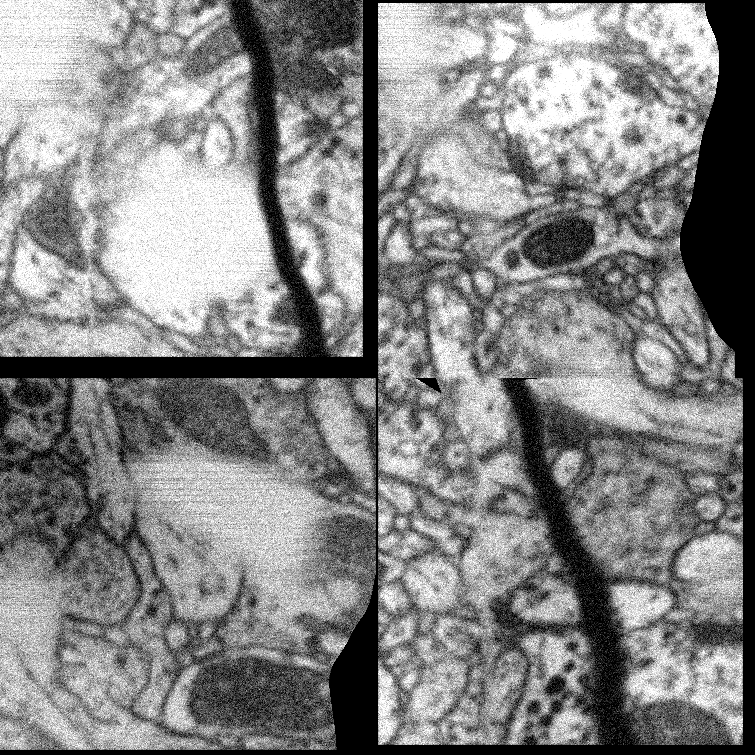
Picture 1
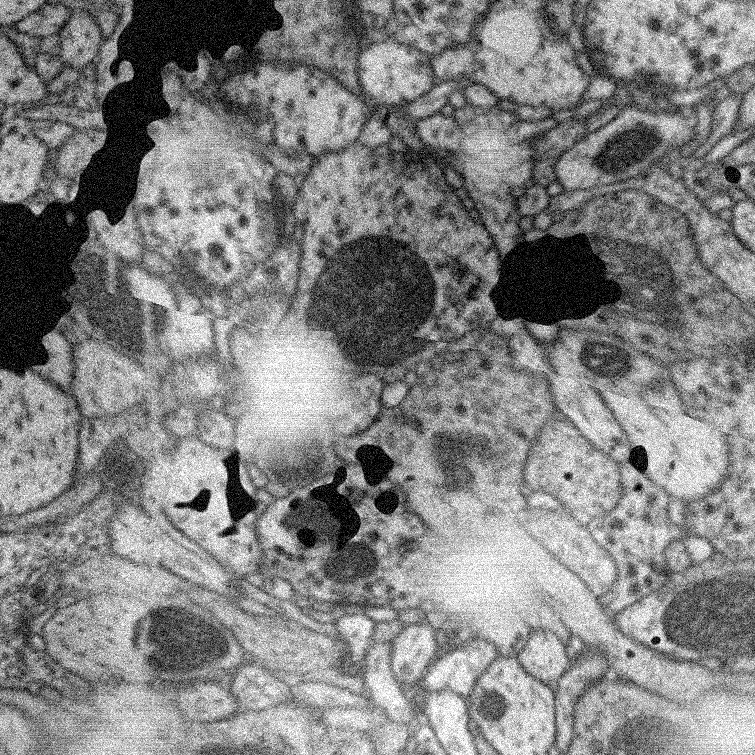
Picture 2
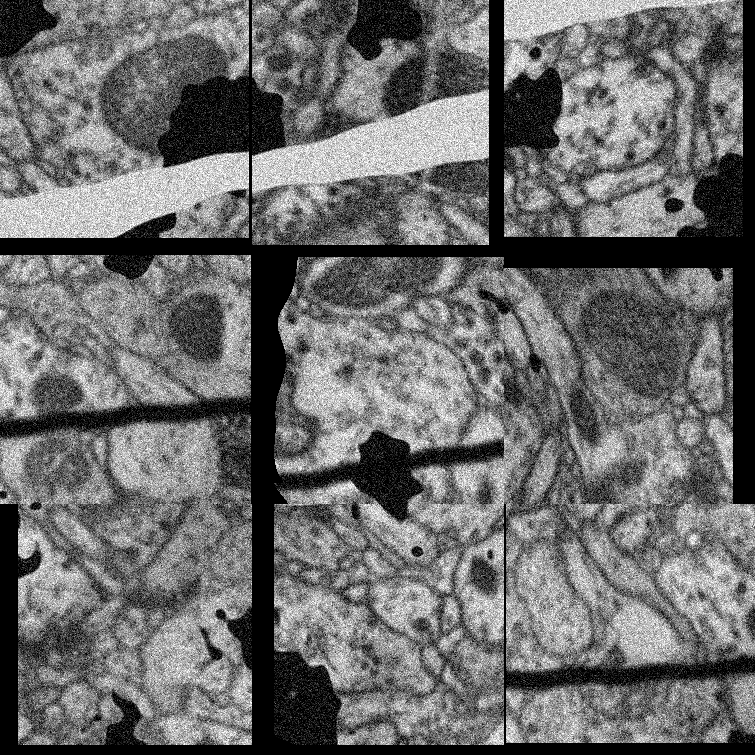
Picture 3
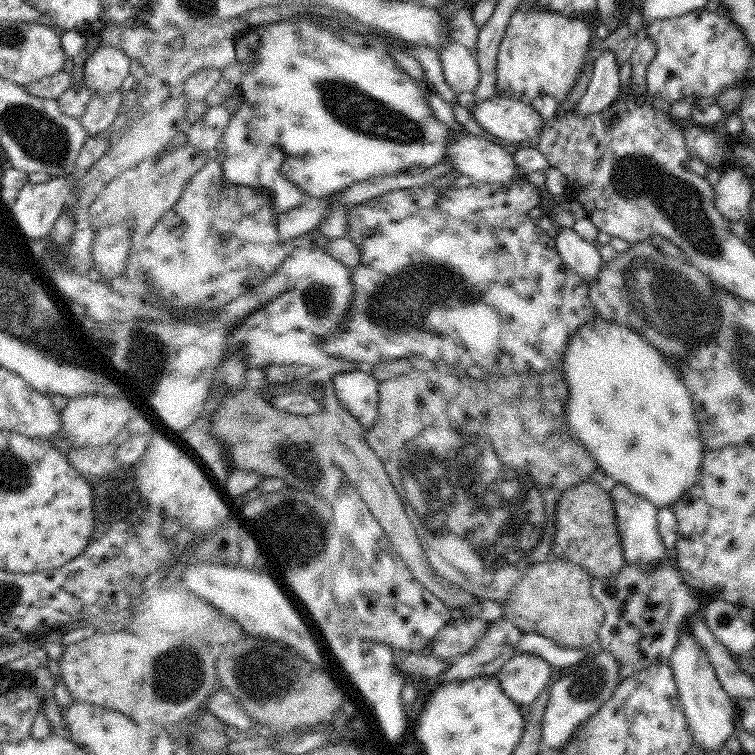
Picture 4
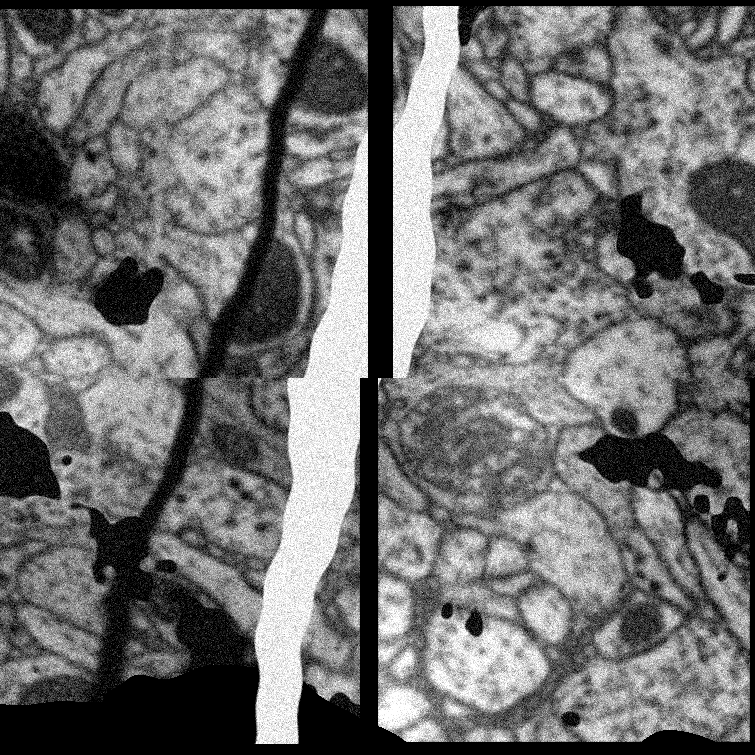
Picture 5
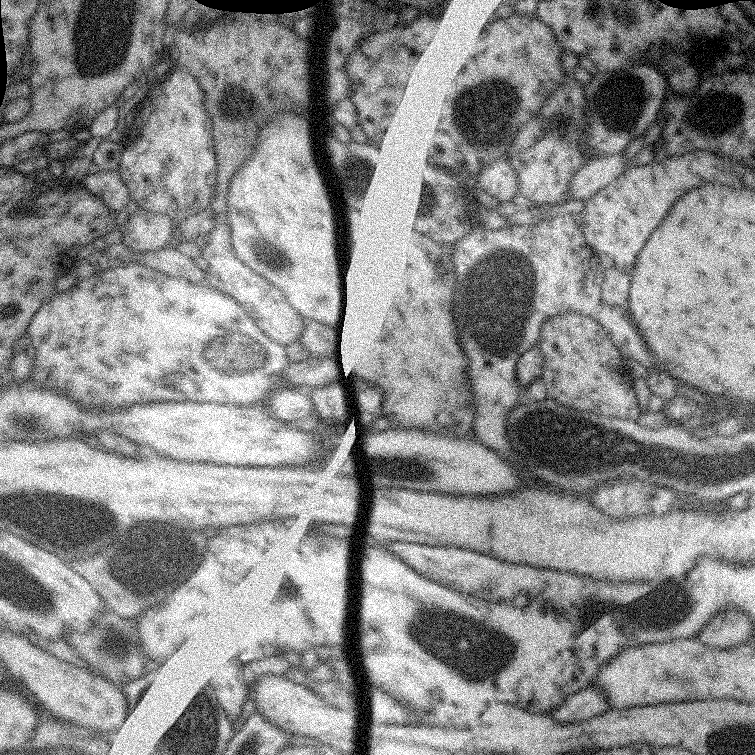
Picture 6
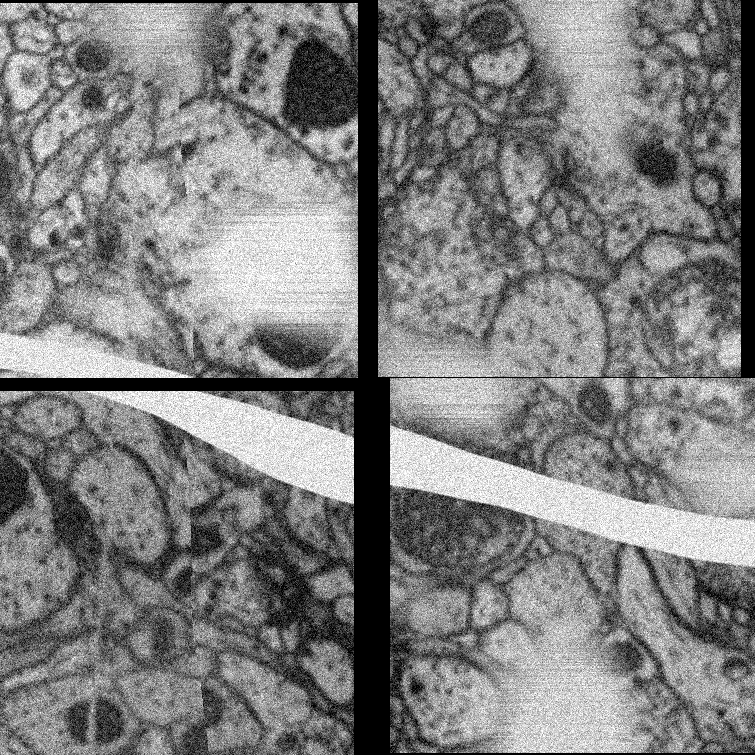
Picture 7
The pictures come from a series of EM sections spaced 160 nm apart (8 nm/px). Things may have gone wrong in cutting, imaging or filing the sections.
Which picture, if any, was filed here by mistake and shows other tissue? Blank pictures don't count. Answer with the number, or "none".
6

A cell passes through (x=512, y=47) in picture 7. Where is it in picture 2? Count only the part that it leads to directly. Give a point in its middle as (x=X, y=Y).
(x=393, y=75)

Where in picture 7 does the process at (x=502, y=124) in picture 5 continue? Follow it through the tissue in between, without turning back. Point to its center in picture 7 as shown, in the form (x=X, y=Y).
(x=391, y=73)

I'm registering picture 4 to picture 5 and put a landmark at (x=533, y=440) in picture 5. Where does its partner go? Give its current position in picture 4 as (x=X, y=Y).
(x=539, y=511)

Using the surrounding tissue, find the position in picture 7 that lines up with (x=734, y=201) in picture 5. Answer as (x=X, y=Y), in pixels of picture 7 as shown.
(x=638, y=150)

